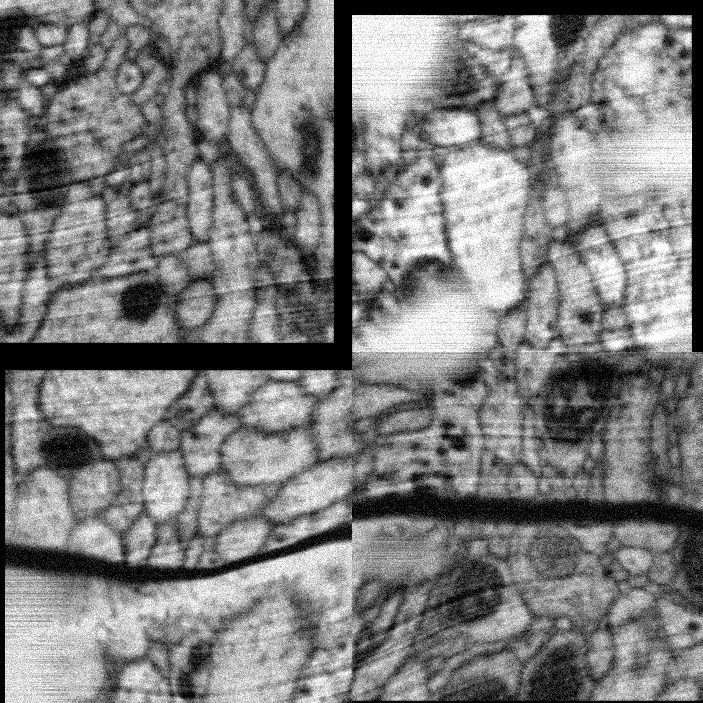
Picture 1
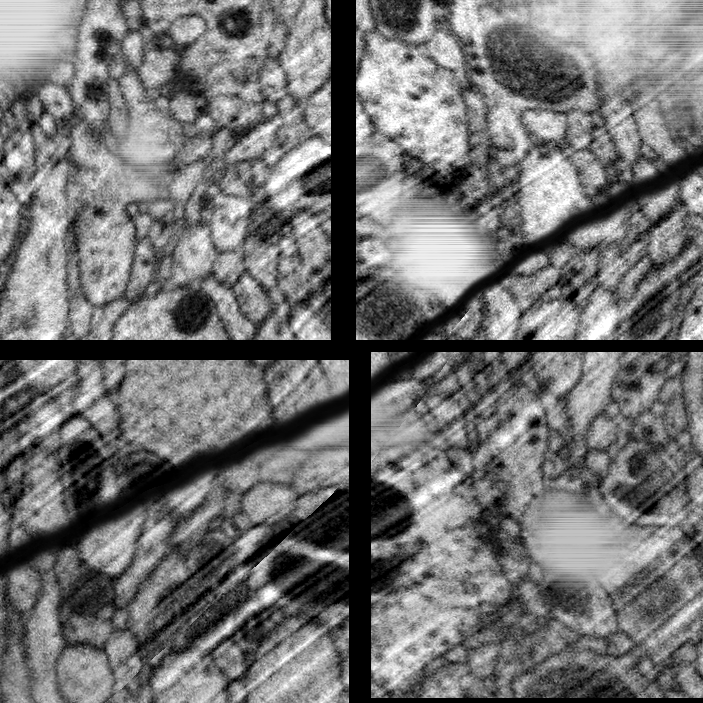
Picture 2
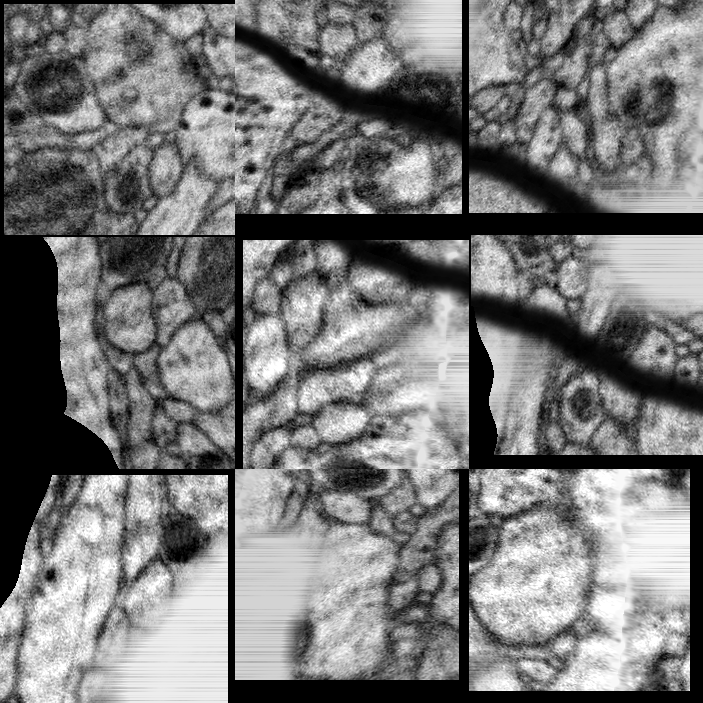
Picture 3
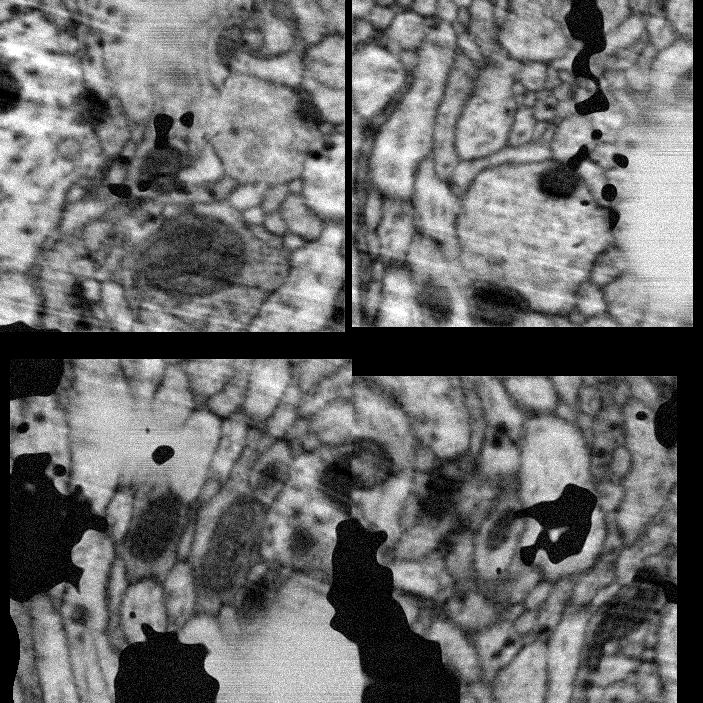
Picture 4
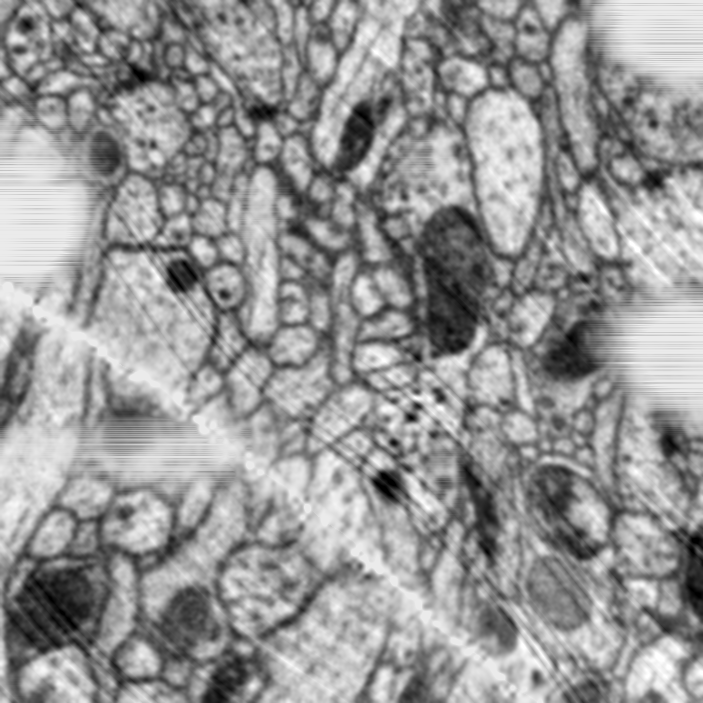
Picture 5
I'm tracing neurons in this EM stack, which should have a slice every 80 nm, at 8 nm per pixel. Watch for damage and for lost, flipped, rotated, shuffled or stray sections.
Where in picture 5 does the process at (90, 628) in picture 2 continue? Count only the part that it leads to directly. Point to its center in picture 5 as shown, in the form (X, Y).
(58, 604)

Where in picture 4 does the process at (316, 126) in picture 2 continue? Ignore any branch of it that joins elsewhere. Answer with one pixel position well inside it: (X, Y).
(681, 9)

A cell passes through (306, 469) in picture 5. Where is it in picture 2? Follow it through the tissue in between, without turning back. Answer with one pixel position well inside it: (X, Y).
(267, 502)

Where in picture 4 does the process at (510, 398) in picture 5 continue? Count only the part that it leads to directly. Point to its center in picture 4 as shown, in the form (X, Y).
(522, 686)

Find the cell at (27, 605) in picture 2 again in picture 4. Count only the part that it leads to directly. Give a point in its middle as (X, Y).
(119, 512)

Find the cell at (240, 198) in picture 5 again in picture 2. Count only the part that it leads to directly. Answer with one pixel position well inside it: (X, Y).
(231, 217)

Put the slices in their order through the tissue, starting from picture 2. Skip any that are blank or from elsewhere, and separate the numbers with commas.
2, 4, 3, 1, 5

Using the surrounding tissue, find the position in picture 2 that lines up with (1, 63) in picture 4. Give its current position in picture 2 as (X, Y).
(389, 485)

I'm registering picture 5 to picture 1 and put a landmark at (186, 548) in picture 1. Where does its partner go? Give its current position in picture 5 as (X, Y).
(241, 519)

